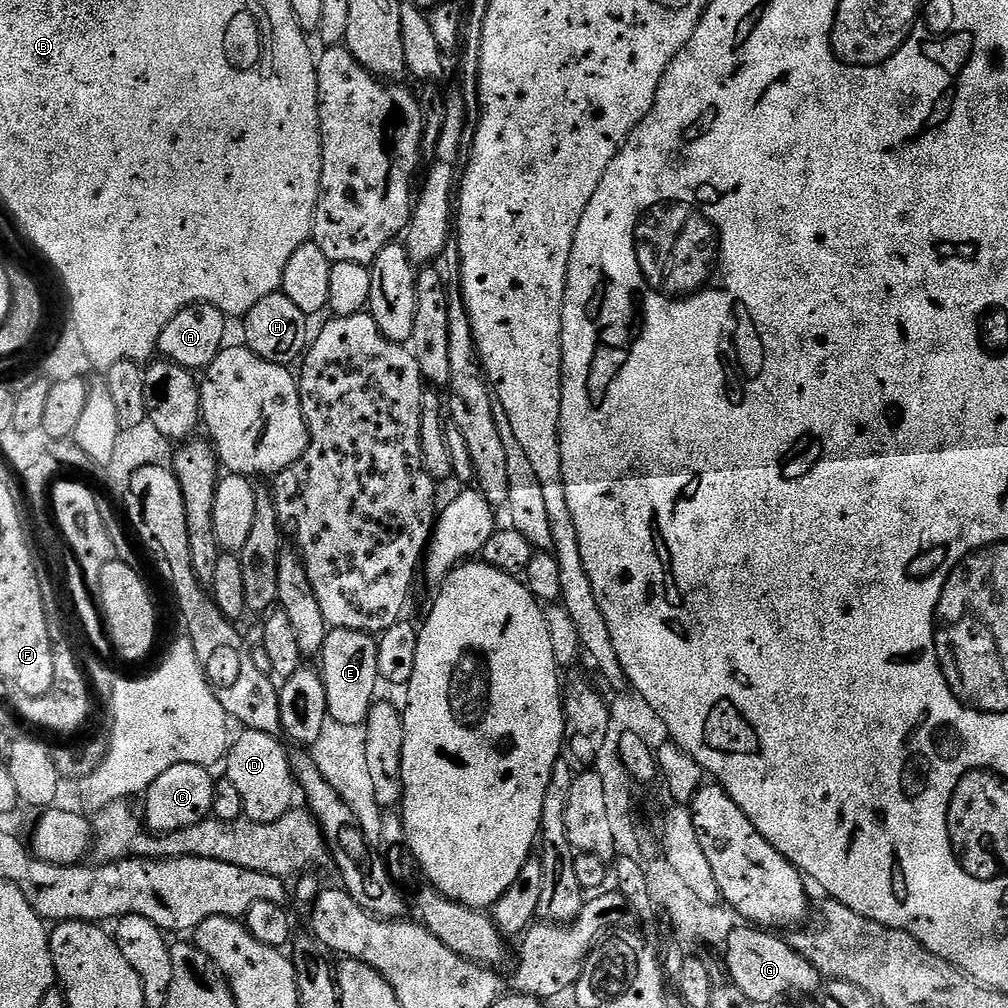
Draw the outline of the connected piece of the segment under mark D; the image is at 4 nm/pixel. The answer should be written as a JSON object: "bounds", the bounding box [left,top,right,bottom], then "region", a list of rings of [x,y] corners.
{"bounds":[226,728,298,824],"region":[[[253,728],[241,731],[241,736],[231,741],[226,765],[226,778],[234,782],[238,794],[242,797],[243,819],[253,820],[255,824],[278,822],[282,814],[293,808],[298,796],[298,784],[294,779],[294,764],[288,761],[288,752],[284,749],[285,741],[280,736],[271,736]]]}

